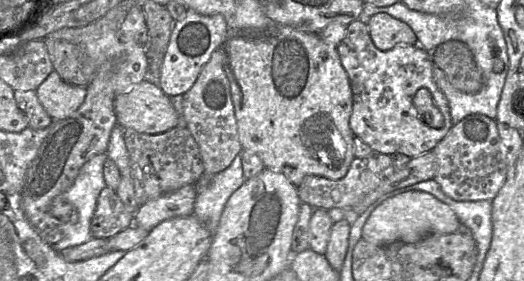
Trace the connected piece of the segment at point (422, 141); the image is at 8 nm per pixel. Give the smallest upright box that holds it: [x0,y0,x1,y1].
[336,20,453,158]

